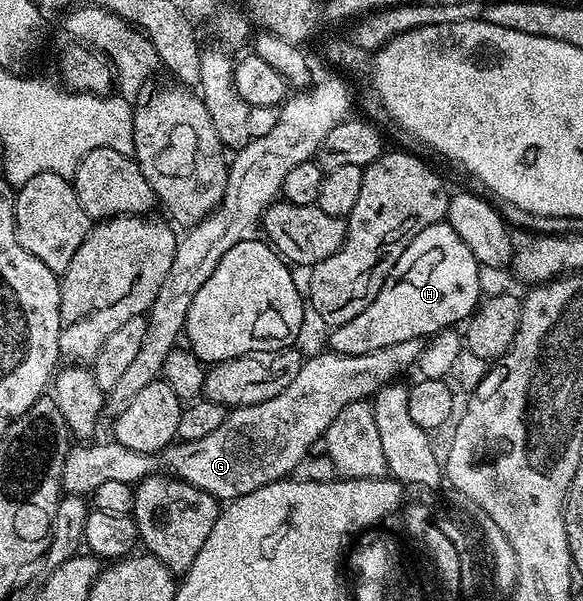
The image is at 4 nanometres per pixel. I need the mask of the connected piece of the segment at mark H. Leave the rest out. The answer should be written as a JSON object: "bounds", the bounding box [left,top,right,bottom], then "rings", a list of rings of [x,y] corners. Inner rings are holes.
{"bounds":[329,221,482,355],"rings":[[[445,221],[428,225],[428,229],[421,231],[408,245],[408,249],[400,253],[380,293],[376,293],[376,297],[364,309],[364,313],[352,317],[352,321],[329,332],[329,350],[336,351],[339,355],[363,355],[381,347],[396,345],[396,341],[425,340],[440,331],[465,324],[480,302],[478,290],[482,287],[482,279],[478,276],[478,271],[480,272],[480,265],[476,257],[472,257],[472,249],[468,249],[468,245],[460,241],[460,233],[456,233],[456,229],[452,229]]]}

